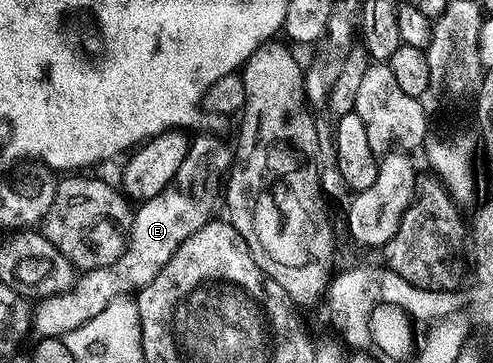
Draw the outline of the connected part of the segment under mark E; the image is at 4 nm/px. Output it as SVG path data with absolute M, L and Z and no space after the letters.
M201 134L198 138L194 137L190 141L187 156L183 160L183 164L179 164L179 172L175 172L171 184L167 184L167 188L163 188L163 192L159 192L159 196L136 207L133 215L133 231L129 234L129 243L123 256L119 256L119 260L115 260L115 264L107 264L103 268L84 271L72 289L62 294L52 294L50 298L40 299L36 303L35 327L37 326L37 334L63 336L69 330L79 328L87 320L94 318L99 312L103 312L103 308L107 308L107 304L111 304L111 300L136 295L137 291L143 289L147 284L151 284L151 280L155 280L155 276L159 276L159 272L165 267L167 260L171 260L171 256L175 256L177 249L191 236L195 236L195 232L199 232L206 224L214 221L216 214L213 213L216 212L217 206L219 210L223 202L223 179L228 175L234 162L235 150L230 143L228 146L223 139L216 138L213 134Z

